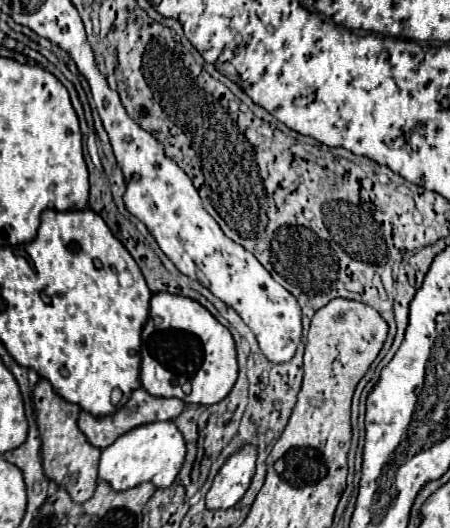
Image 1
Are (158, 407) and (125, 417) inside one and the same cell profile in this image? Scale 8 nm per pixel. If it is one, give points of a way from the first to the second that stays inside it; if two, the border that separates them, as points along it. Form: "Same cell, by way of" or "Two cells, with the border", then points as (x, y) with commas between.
Same cell, by way of (147, 413)

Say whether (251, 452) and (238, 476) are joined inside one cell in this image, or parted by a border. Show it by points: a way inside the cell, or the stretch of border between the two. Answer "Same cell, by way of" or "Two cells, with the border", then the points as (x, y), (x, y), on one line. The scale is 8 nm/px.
Same cell, by way of (243, 464)

